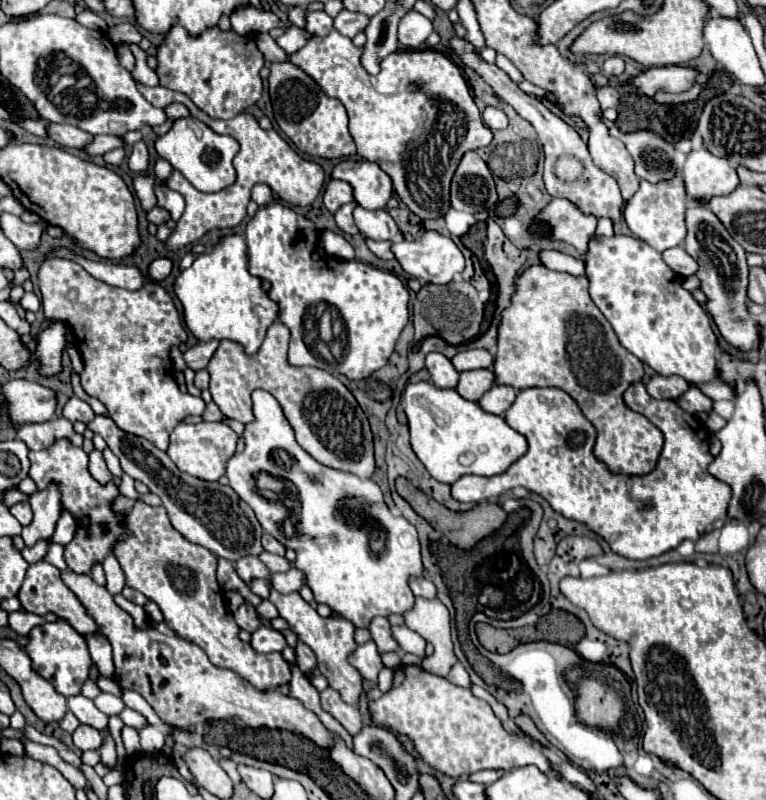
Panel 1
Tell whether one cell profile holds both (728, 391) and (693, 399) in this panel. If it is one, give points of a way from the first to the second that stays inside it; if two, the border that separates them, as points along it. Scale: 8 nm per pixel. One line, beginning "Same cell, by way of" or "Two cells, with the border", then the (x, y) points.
Two cells, with the border (695, 385), (695, 387), (698, 388), (698, 390), (700, 390), (700, 392), (702, 392), (704, 396), (707, 396), (710, 400), (712, 400), (713, 403)

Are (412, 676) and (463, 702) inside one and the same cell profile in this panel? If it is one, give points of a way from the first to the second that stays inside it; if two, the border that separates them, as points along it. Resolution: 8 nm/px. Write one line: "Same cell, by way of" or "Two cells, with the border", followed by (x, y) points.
Same cell, by way of (434, 702)

